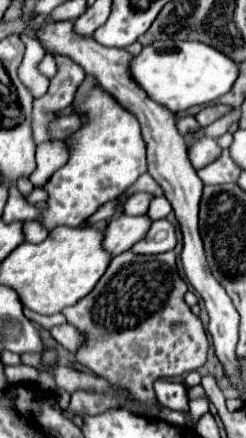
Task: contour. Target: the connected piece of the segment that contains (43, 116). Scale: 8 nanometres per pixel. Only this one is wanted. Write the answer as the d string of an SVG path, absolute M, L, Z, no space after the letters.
M55 55L55 61L57 61L57 75L51 79L51 87L49 87L47 95L39 97L35 101L35 109L33 109L33 133L35 133L37 145L43 141L49 141L45 125L51 119L55 119L51 113L71 105L73 95L75 95L77 87L81 85L81 79L85 77L83 67L73 63L73 59L69 59L65 55Z

